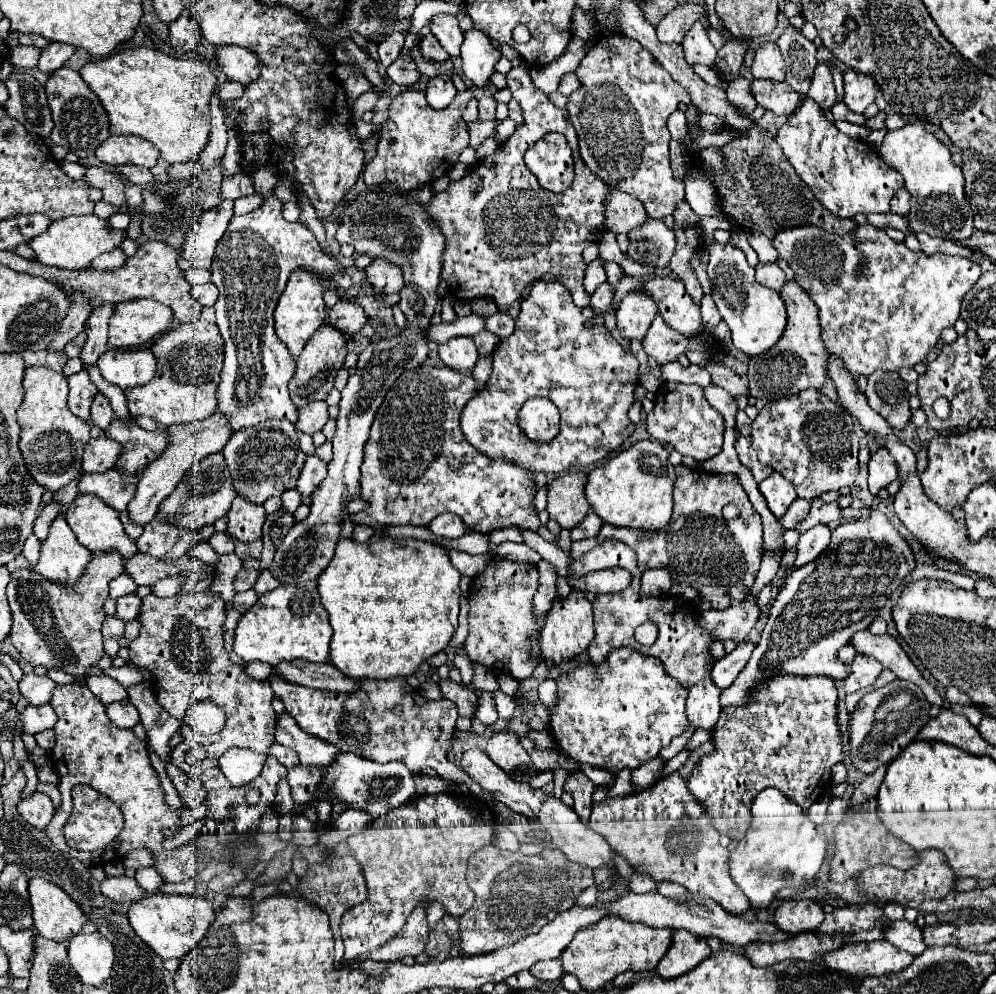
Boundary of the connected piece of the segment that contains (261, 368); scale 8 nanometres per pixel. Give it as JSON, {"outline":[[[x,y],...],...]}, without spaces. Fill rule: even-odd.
{"outline":[[[260,168],[252,174],[254,180],[254,194],[262,196],[264,204],[250,214],[234,216],[220,246],[216,248],[214,262],[212,262],[212,282],[220,290],[216,302],[216,326],[224,338],[224,368],[222,368],[222,382],[220,382],[220,402],[216,410],[224,410],[234,422],[234,432],[242,428],[256,426],[266,418],[288,418],[296,422],[296,406],[288,396],[288,384],[296,372],[296,358],[288,352],[288,346],[276,336],[274,330],[274,308],[276,302],[288,282],[288,276],[294,268],[302,266],[318,274],[336,274],[342,272],[342,266],[334,264],[328,254],[320,248],[316,236],[302,226],[300,222],[286,222],[282,216],[282,202],[278,200],[274,188],[280,180],[278,172],[270,172],[268,168]]]}

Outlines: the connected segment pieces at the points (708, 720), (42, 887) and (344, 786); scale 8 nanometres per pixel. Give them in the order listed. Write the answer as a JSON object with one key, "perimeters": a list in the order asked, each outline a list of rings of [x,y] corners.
{"perimeters":[[[[708,676],[708,678],[700,680],[698,684],[694,684],[688,692],[690,692],[688,694],[688,722],[696,728],[714,728],[718,718],[720,718],[720,710],[722,710],[720,700],[718,700],[720,698],[720,688]]],[[[32,878],[28,882],[28,892],[34,926],[44,938],[66,942],[80,932],[86,922],[84,912],[64,890],[44,878]]],[[[346,752],[340,754],[340,758],[336,758],[336,762],[328,766],[328,770],[324,770],[324,778],[320,782],[320,790],[316,798],[322,796],[328,788],[336,794],[338,800],[348,802],[354,808],[362,808],[370,812],[374,818],[378,818],[384,816],[388,810],[402,806],[414,794],[414,780],[412,780],[412,772],[402,762],[380,764],[370,758],[362,758],[358,754]]]]}

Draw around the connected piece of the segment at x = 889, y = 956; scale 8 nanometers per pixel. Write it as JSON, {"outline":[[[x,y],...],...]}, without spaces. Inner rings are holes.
{"outline":[[[888,940],[844,944],[838,950],[826,952],[820,960],[830,968],[846,976],[880,976],[902,970],[912,962],[912,954],[900,952]]]}

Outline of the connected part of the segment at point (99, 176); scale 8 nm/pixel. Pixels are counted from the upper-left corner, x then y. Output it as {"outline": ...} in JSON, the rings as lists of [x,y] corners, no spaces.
{"outline":[[[90,166],[86,172],[88,184],[96,186],[102,190],[104,200],[112,206],[126,206],[126,196],[124,196],[124,182],[118,174],[108,172],[104,168],[94,168]]]}

